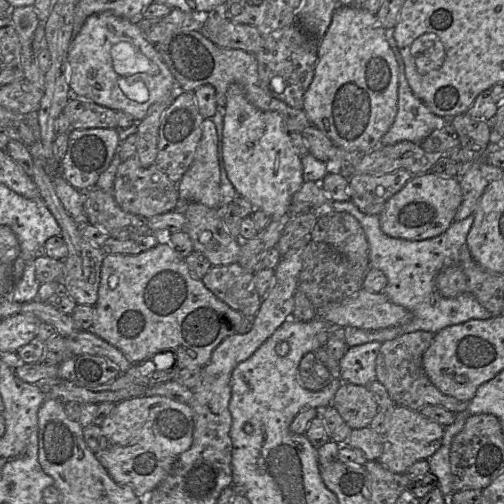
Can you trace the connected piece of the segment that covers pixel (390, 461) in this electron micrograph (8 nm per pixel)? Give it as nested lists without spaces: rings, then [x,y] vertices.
[[[395,405],[384,410],[386,432],[382,436],[383,452],[378,461],[393,473],[405,474],[417,461],[429,459],[441,446],[444,427],[416,410]]]

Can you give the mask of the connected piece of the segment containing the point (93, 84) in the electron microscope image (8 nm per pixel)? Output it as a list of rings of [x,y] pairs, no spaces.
[[[111,12],[89,16],[73,37],[68,61],[71,68],[69,87],[81,99],[123,111],[135,122],[142,120],[151,105],[176,90],[176,80],[153,45],[135,21]]]

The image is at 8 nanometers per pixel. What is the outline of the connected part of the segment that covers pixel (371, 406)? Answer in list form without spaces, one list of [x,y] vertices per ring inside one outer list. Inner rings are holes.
[[[350,383],[341,384],[331,405],[351,430],[369,427],[379,410],[371,392],[365,386]]]

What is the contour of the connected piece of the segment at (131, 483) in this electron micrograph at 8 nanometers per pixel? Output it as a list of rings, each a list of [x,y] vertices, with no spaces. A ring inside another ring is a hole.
[[[138,396],[117,403],[100,428],[102,436],[95,453],[96,457],[115,482],[130,487],[141,497],[151,494],[166,477],[180,454],[191,446],[194,430],[193,412],[189,404],[164,396]]]

